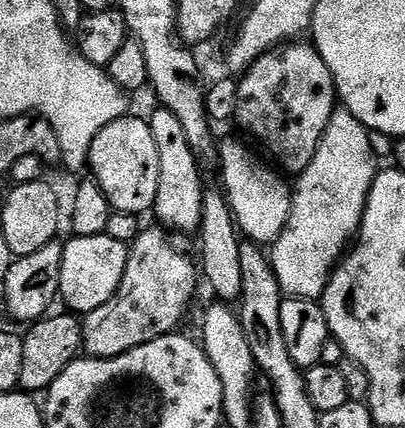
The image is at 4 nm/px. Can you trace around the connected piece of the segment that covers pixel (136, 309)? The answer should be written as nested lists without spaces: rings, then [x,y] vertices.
[[[163,228],[144,229],[130,243],[125,264],[125,276],[117,292],[101,308],[89,312],[82,319],[82,353],[88,358],[116,358],[141,344],[149,344],[166,334],[180,329],[179,321],[191,306],[195,294],[197,266],[187,254],[182,254],[170,242],[168,231]]]

